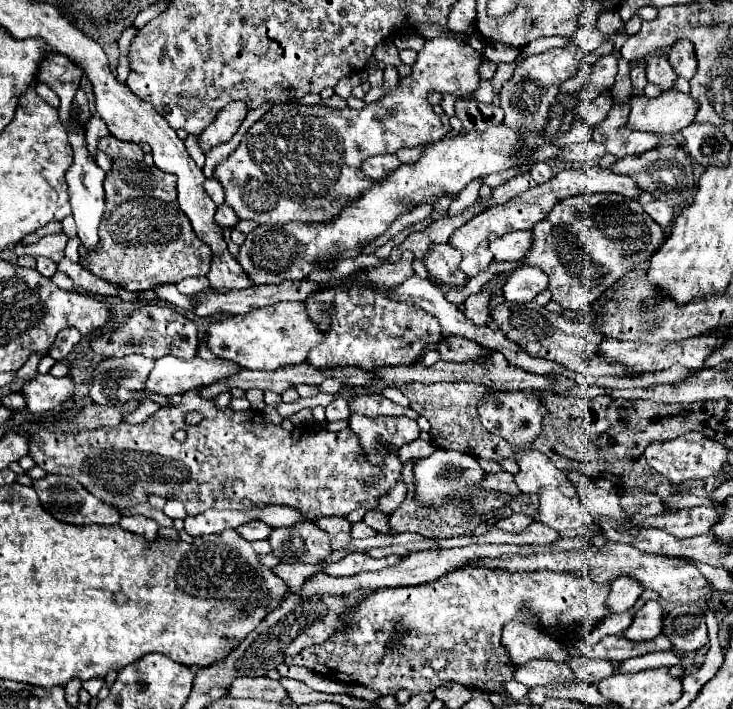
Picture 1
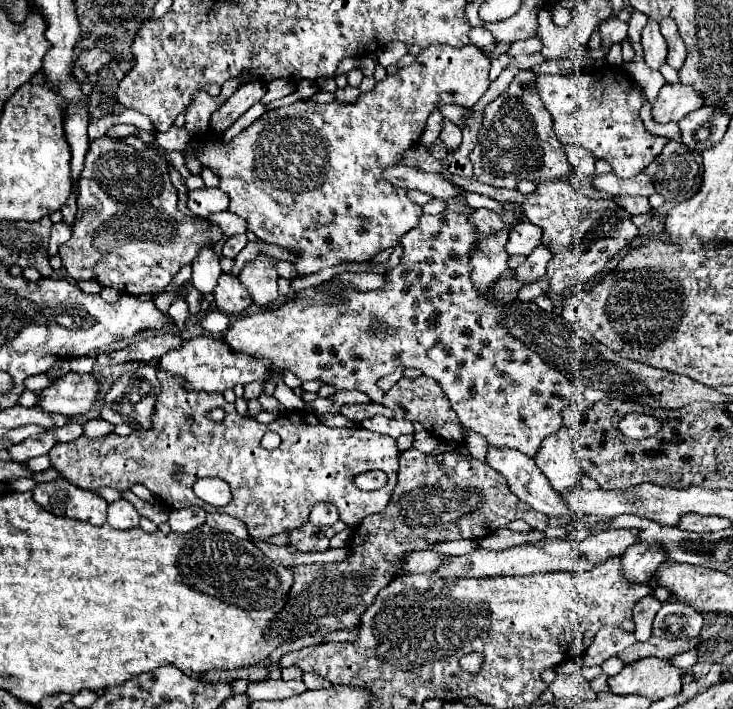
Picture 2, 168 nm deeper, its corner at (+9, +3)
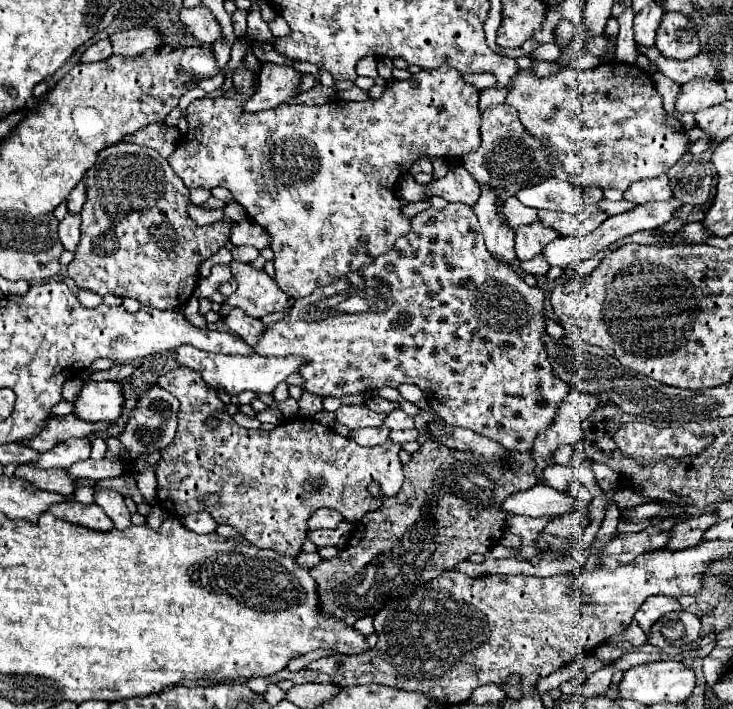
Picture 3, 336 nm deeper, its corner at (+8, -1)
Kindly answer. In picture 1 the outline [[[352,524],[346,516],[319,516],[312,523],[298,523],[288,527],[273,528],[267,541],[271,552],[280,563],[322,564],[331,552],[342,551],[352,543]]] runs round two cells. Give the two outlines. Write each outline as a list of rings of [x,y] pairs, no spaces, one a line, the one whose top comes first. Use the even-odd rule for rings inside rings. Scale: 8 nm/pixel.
[[[319,516],[315,524],[330,536],[331,552],[342,551],[352,543],[352,524],[346,516]]]
[[[315,522],[273,528],[267,541],[280,563],[322,564],[331,554],[330,536]]]

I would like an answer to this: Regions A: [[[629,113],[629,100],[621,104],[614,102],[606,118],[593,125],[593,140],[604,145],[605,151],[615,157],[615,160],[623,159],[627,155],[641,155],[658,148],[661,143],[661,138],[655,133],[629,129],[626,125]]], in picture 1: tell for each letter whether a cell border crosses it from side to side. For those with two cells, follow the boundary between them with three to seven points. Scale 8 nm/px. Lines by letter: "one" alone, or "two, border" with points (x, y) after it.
A: one

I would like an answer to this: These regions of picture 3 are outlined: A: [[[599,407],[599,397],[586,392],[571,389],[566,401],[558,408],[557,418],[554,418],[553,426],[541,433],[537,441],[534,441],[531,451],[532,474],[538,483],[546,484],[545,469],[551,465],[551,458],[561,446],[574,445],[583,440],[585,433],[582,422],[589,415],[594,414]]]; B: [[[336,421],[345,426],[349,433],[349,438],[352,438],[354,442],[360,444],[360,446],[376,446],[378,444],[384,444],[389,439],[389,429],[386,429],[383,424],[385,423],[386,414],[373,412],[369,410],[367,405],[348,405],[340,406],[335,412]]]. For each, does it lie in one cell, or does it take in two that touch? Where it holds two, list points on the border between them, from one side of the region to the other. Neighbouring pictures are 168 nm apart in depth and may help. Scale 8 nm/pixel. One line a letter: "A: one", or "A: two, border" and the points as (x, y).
A: one
B: two, border (382, 425), (366, 426), (350, 432)

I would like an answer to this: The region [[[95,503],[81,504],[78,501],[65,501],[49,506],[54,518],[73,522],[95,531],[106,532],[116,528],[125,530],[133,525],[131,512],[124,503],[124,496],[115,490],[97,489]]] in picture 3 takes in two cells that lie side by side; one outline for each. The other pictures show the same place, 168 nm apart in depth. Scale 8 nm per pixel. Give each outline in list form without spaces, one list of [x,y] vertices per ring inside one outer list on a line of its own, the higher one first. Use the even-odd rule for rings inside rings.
[[[97,489],[94,492],[95,503],[101,506],[104,512],[111,519],[114,528],[125,530],[128,526],[133,525],[131,512],[124,503],[124,496],[115,490]]]
[[[65,501],[49,506],[48,511],[54,518],[73,522],[95,531],[106,532],[114,528],[111,519],[96,503],[81,504],[78,501]]]

